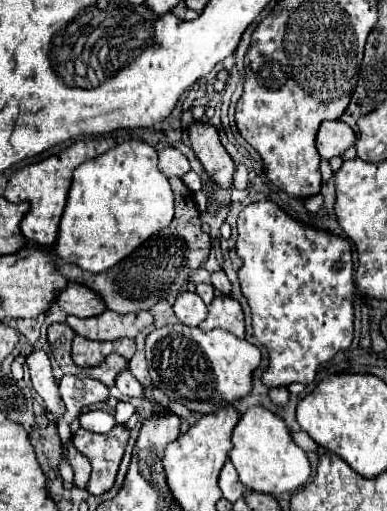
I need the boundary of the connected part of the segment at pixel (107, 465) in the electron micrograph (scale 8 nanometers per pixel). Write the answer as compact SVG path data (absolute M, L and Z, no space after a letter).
M115 425L109 433L91 433L79 429L73 435L75 447L91 461L91 477L87 481L87 491L91 495L101 495L113 487L115 475L129 441L129 431L123 425Z

